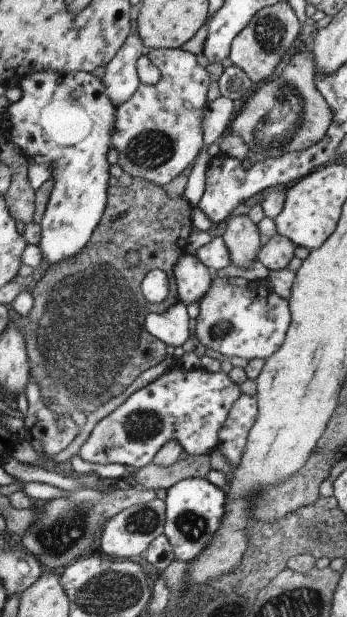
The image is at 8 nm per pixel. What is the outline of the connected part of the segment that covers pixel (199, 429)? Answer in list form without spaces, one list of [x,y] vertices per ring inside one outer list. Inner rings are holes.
[[[176,362],[152,382],[130,394],[123,403],[99,420],[80,446],[77,455],[86,462],[118,463],[128,470],[150,464],[154,454],[168,440],[176,440],[188,455],[209,455],[218,444],[220,426],[224,424],[230,407],[239,396],[239,385],[234,384],[223,371],[211,373],[200,368],[186,370]]]

